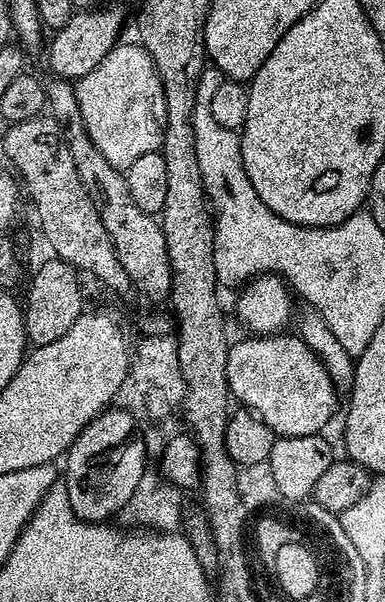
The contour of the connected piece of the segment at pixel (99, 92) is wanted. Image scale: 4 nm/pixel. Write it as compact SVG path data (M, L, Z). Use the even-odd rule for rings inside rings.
M138 43L115 45L109 51L109 55L105 55L105 59L101 59L101 63L97 63L93 71L89 71L89 75L78 78L73 86L88 137L113 167L126 171L135 160L141 159L141 155L160 152L163 143L163 124L167 121L165 91L155 61L142 45Z

